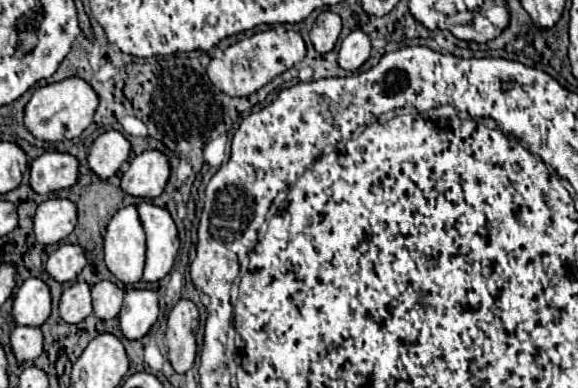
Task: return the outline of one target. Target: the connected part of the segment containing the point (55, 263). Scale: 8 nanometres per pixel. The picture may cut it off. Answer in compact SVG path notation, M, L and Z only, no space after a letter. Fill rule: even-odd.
M73 243L59 245L47 259L47 273L59 283L67 283L77 279L77 275L85 265L87 265L87 257L83 247Z

